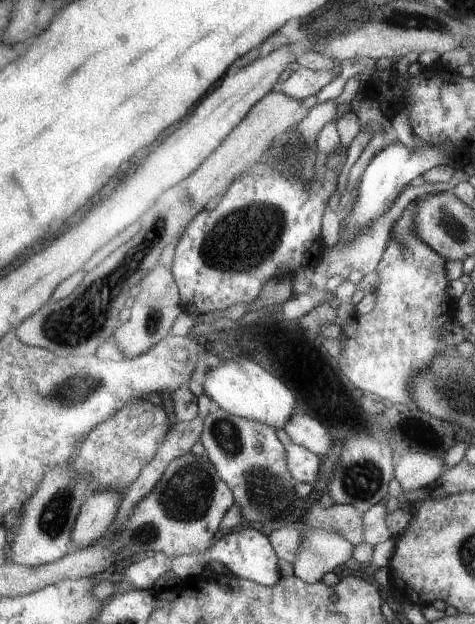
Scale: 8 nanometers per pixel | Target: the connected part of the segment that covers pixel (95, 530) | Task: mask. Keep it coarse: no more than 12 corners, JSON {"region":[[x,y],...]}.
{"region":[[125,491],[88,496],[71,535],[84,549],[101,539]]}

